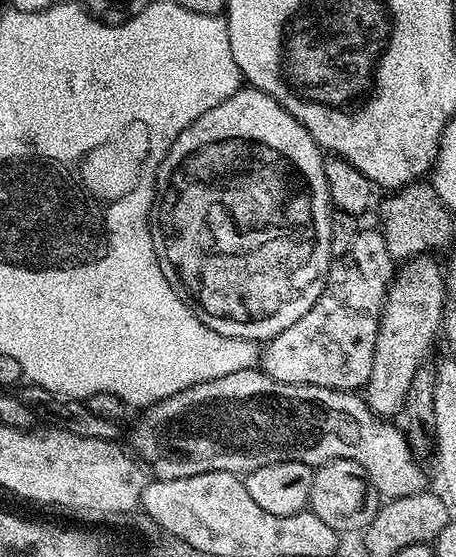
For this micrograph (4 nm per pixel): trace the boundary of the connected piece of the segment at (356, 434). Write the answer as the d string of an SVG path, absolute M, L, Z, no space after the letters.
M260 368L252 370L240 370L230 374L222 374L215 380L207 380L195 384L186 390L175 392L175 396L167 396L155 404L144 407L140 411L137 423L133 426L133 431L129 434L128 445L132 453L151 471L154 479L166 478L167 480L183 480L187 476L203 476L203 472L231 472L238 476L244 476L255 472L255 468L263 468L263 464L275 464L276 462L298 462L307 464L311 467L319 467L327 464L331 460L355 460L365 470L366 476L376 493L382 499L402 498L418 494L419 491L426 489L425 474L417 467L418 459L412 447L405 437L405 433L400 425L392 426L394 423L389 420L382 420L374 414L372 408L365 403L364 397L360 393L350 392L347 390L332 390L331 388L319 388L311 384L283 384L283 380L271 380L265 371Z

